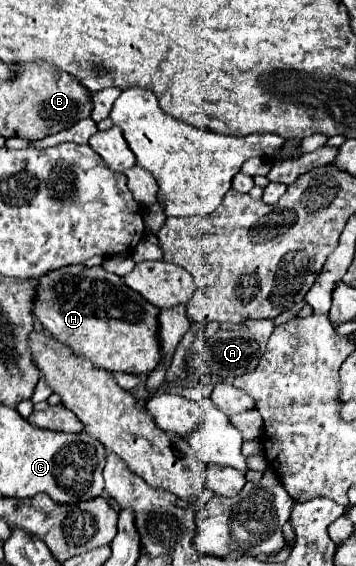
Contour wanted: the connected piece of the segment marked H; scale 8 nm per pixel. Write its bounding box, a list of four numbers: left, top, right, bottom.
[33,265,161,375]

